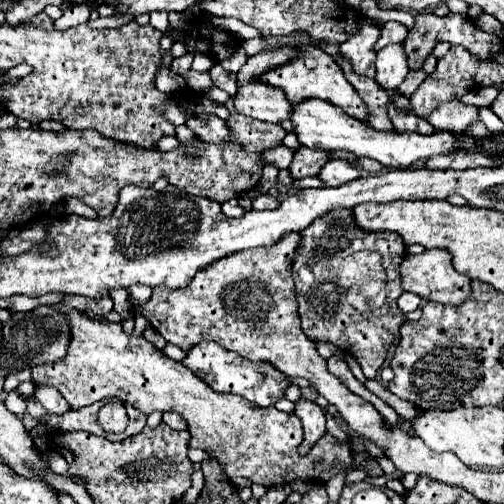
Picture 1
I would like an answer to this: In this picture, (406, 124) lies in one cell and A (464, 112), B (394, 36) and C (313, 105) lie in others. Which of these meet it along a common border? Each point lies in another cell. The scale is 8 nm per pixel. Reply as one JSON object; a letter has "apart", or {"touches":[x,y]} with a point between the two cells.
{"A":{"touches":[430,123]},"B":"apart","C":{"touches":[413,131]}}

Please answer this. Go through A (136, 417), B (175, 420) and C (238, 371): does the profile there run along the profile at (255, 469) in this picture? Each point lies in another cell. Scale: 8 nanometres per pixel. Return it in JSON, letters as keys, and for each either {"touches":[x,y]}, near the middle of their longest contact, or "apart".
{"A":{"touches":[136,409]},"B":{"touches":[180,415]},"C":{"touches":[221,391]}}

